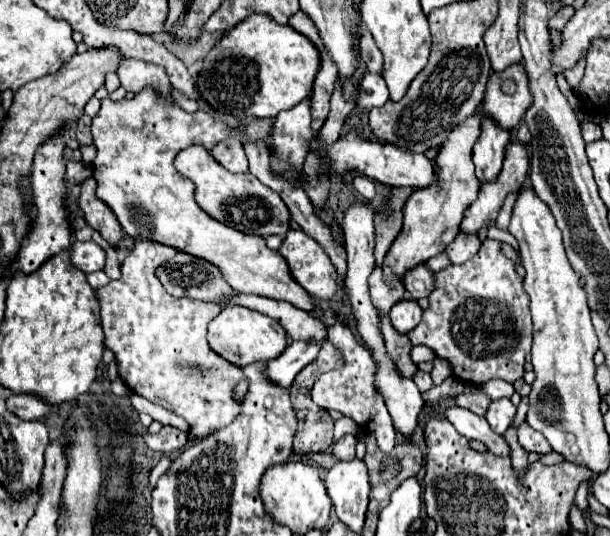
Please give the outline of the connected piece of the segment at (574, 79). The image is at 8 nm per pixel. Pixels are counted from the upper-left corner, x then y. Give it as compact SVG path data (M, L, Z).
M583 58L580 60L580 64L576 64L572 70L563 73L563 75L566 76L566 80L568 80L568 84L570 84L570 88L576 88L576 86L580 84L580 80L582 80L582 76L584 76L585 66L586 61Z

